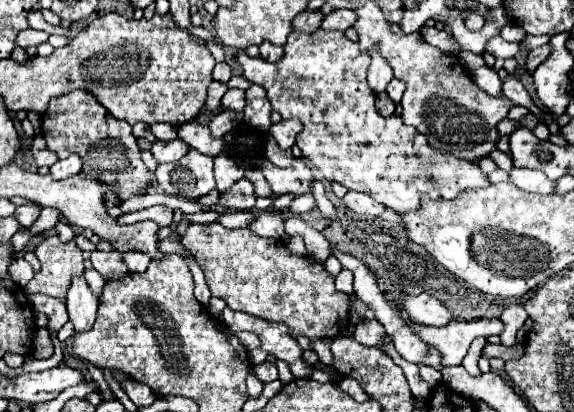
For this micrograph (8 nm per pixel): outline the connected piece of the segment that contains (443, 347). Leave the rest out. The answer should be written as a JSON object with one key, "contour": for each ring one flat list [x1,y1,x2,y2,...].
{"contour":[[480,318,470,322,452,320,446,326,422,326,410,322,410,330,414,330,426,344,434,346,440,352,444,366,460,366,474,338,494,336,504,330,504,322,500,318]]}

